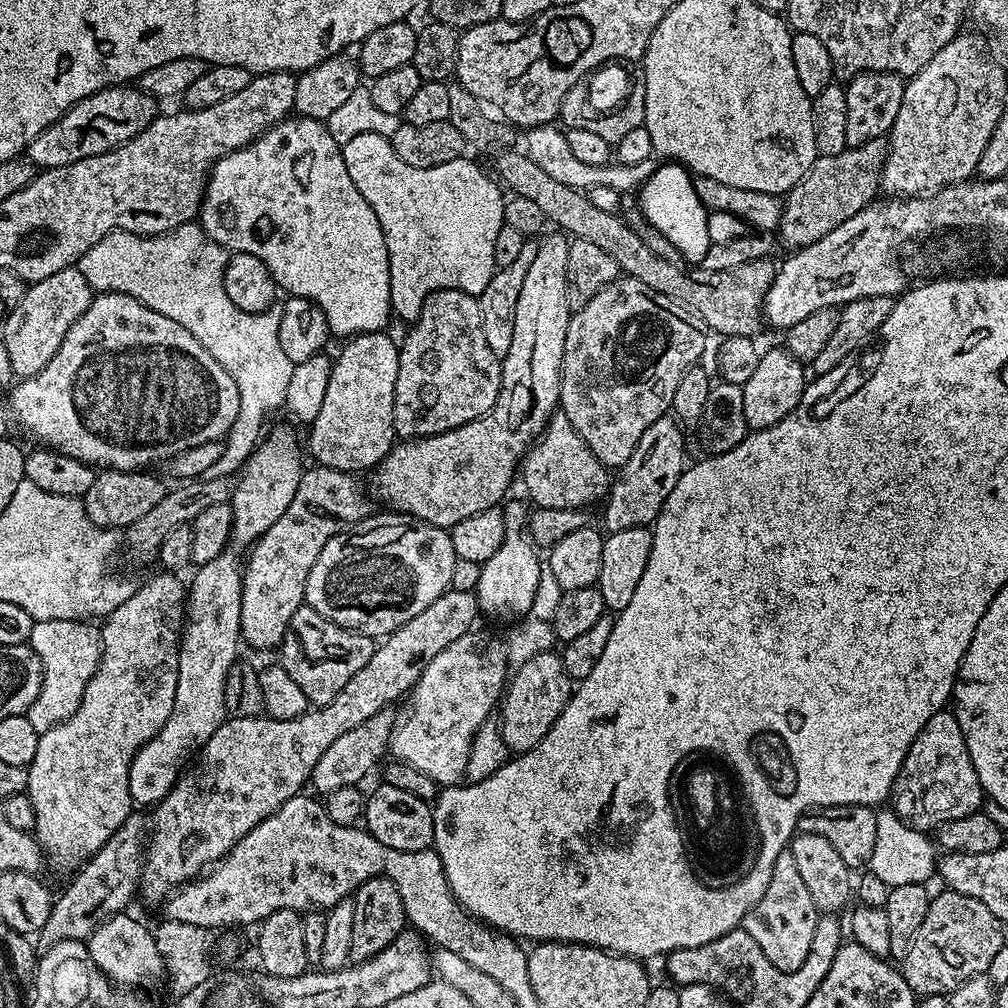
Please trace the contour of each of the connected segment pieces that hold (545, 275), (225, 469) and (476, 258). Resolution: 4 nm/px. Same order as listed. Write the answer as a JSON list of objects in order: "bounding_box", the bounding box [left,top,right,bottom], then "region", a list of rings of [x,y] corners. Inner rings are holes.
[{"bounding_box":[371,230,570,530],"region":[[[559,230],[553,233],[553,236],[545,235],[537,243],[534,262],[530,262],[530,270],[526,270],[526,278],[522,281],[518,306],[514,310],[514,338],[510,342],[510,350],[506,350],[502,358],[500,393],[495,406],[482,418],[466,422],[466,426],[397,443],[371,473],[377,498],[382,503],[389,504],[393,513],[415,516],[417,520],[424,520],[435,528],[450,530],[458,522],[474,514],[482,514],[482,510],[497,507],[509,495],[508,487],[512,484],[512,475],[515,472],[517,475],[529,447],[539,440],[546,425],[556,415],[560,408],[560,377],[564,375],[564,343],[570,315],[570,240]]]},{"bounding_box":[78,222,294,480],"region":[[[193,222],[163,232],[160,236],[139,236],[133,232],[119,230],[107,232],[101,240],[94,242],[94,246],[90,246],[90,250],[86,250],[86,254],[82,254],[78,262],[82,278],[90,282],[93,293],[121,292],[158,310],[158,314],[166,314],[166,318],[174,318],[174,322],[178,322],[178,326],[186,326],[186,330],[190,330],[190,334],[194,334],[194,338],[198,338],[198,342],[202,342],[202,346],[210,350],[210,358],[214,358],[214,362],[218,362],[230,374],[230,378],[234,378],[234,386],[238,386],[240,395],[238,414],[223,443],[222,458],[218,458],[218,462],[214,462],[214,466],[206,470],[203,477],[206,480],[223,476],[232,478],[241,471],[262,440],[268,415],[275,408],[285,407],[286,390],[290,386],[294,367],[290,358],[286,358],[286,353],[282,351],[282,342],[278,342],[282,307],[273,306],[264,312],[247,312],[238,310],[238,306],[230,302],[230,294],[226,294],[224,285],[229,255],[228,249],[214,242],[204,233],[199,223]]]},{"bounding_box":[340,134,506,321],"region":[[[357,134],[343,144],[340,153],[346,162],[350,182],[358,186],[358,194],[362,194],[362,198],[370,202],[370,210],[378,214],[378,222],[386,238],[393,317],[401,321],[406,316],[418,319],[416,304],[424,304],[430,294],[443,292],[445,288],[462,290],[478,298],[482,290],[490,286],[490,278],[498,270],[494,262],[494,238],[498,238],[498,230],[505,224],[506,199],[501,185],[491,175],[488,177],[469,158],[442,162],[442,166],[429,168],[406,166],[406,162],[394,154],[391,139],[382,134]]]}]

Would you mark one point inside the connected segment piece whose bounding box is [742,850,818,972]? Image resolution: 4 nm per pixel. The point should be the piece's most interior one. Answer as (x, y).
(786, 916)

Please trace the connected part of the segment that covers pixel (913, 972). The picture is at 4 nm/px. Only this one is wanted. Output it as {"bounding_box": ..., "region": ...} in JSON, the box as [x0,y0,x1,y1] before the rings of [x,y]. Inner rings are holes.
{"bounding_box":[902,890,1006,998],"region":[[[944,890],[941,893],[941,896],[932,896],[932,905],[926,914],[926,922],[922,922],[922,930],[918,930],[910,950],[902,961],[904,980],[920,998],[945,995],[962,986],[962,982],[987,973],[994,954],[998,954],[998,950],[1006,943],[1005,929],[1000,920],[994,918],[994,914],[990,914],[988,907],[978,902],[978,898],[970,898],[966,894],[958,894],[951,890]]]}

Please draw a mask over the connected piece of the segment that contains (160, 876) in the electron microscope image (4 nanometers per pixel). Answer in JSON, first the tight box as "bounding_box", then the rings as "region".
{"bounding_box":[139,591,480,905],"region":[[[446,591],[434,598],[422,614],[414,614],[410,622],[383,637],[370,662],[342,686],[334,702],[289,720],[276,720],[267,714],[225,719],[166,798],[155,805],[156,813],[151,813],[139,899],[163,905],[174,890],[219,864],[254,826],[270,818],[290,798],[301,795],[300,787],[311,781],[314,766],[326,754],[330,742],[354,730],[354,726],[362,726],[366,718],[385,711],[399,696],[407,697],[428,663],[450,642],[458,642],[462,634],[473,631],[472,623],[480,615],[475,592]]]}

